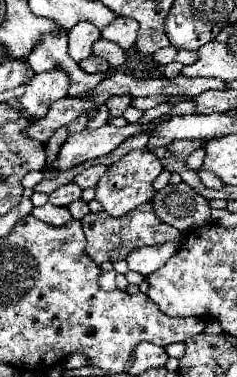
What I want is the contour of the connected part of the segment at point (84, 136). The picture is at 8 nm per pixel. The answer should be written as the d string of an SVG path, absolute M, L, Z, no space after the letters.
M128 123L124 127L112 127L104 125L94 131L80 131L76 135L70 135L64 145L58 151L58 157L54 161L46 163L46 169L56 169L56 171L66 171L72 169L80 163L98 159L102 155L108 155L114 151L120 143L124 143L128 137L138 135L144 125L138 123Z

